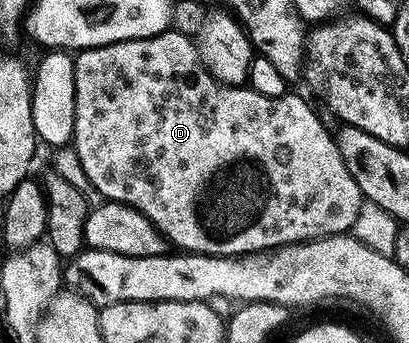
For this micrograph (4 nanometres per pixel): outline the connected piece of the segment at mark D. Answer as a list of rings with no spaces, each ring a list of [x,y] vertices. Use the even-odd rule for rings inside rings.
[[[167,30],[152,38],[144,38],[143,40],[125,40],[124,42],[116,42],[108,46],[100,46],[99,48],[83,48],[74,56],[74,69],[76,70],[76,126],[74,127],[74,139],[72,141],[72,149],[78,155],[78,164],[82,167],[82,172],[86,175],[86,180],[102,195],[101,199],[106,202],[116,204],[127,204],[136,210],[140,210],[147,216],[151,222],[158,227],[158,231],[162,233],[162,237],[166,239],[175,249],[181,250],[183,253],[198,253],[200,255],[226,256],[226,257],[245,257],[247,253],[265,253],[267,250],[273,250],[286,244],[296,244],[302,241],[320,239],[322,236],[340,235],[349,233],[353,229],[356,222],[356,214],[360,210],[360,206],[364,203],[364,197],[360,186],[356,186],[356,182],[352,178],[352,174],[348,174],[348,166],[344,166],[344,158],[338,149],[338,141],[322,125],[320,117],[314,113],[314,108],[302,96],[269,96],[266,92],[257,92],[254,88],[243,86],[241,84],[225,84],[218,81],[206,68],[206,64],[198,53],[197,43],[193,39],[190,40],[182,32],[174,32],[175,30]]]

